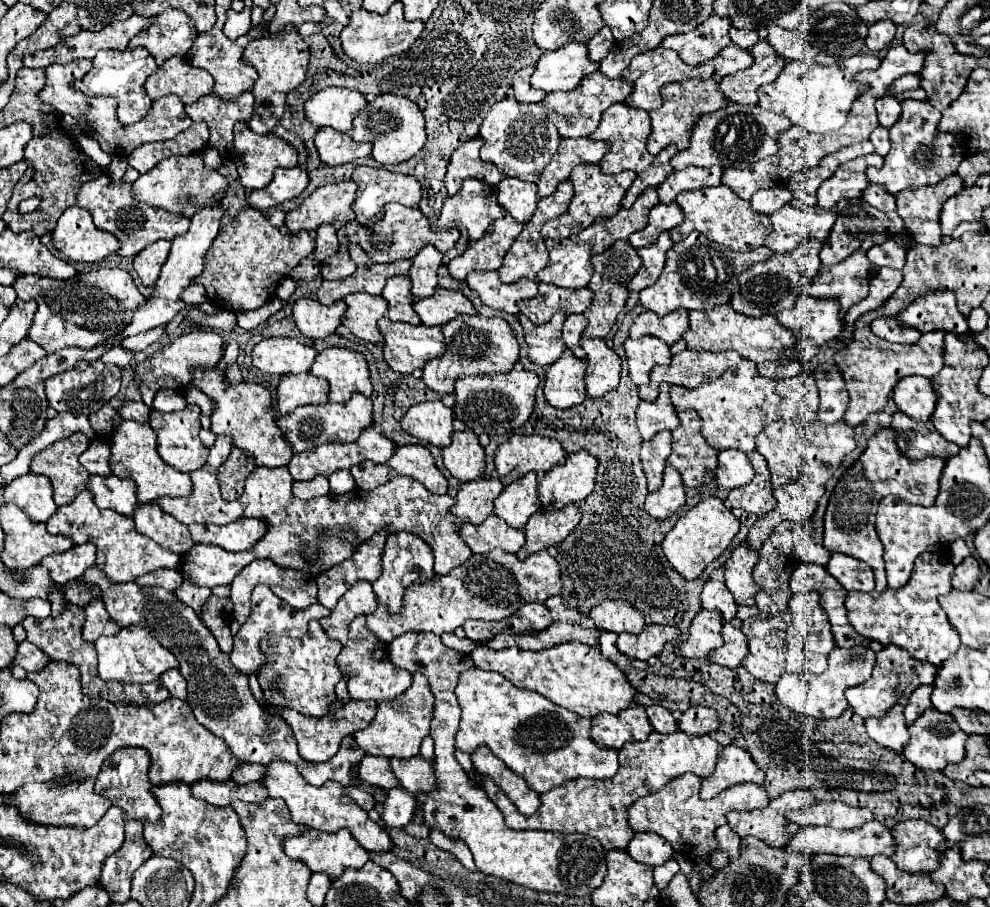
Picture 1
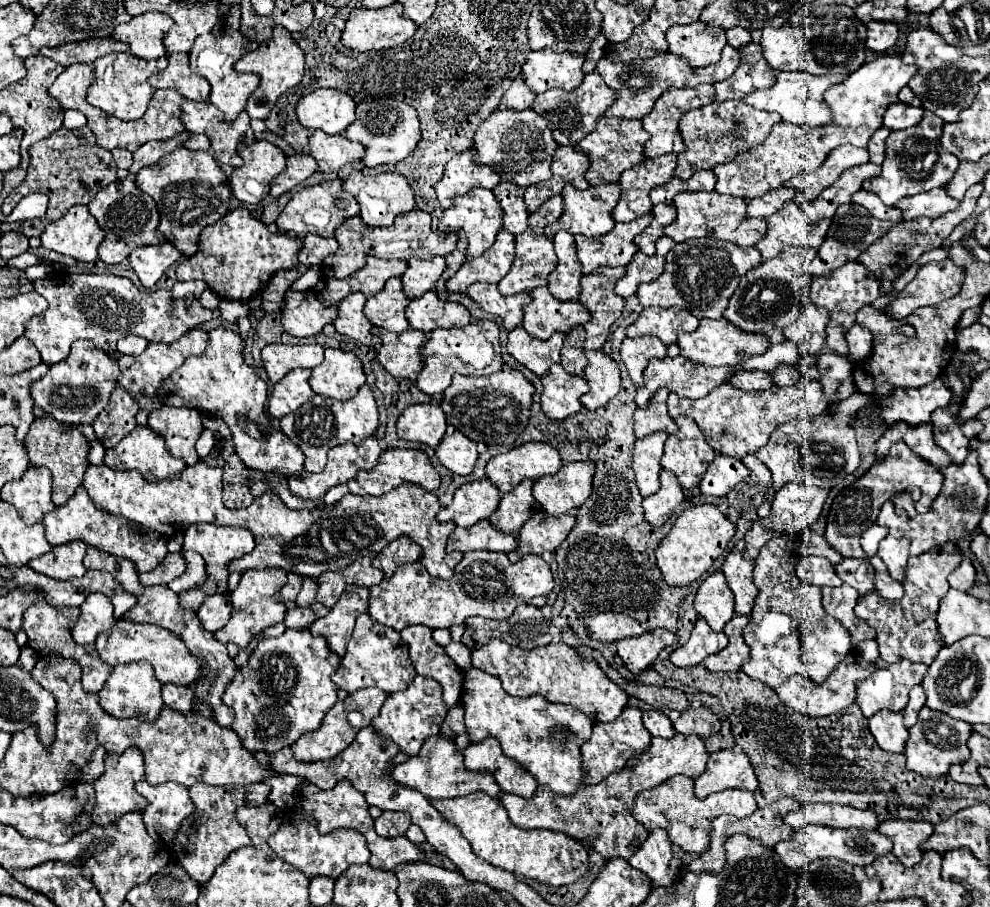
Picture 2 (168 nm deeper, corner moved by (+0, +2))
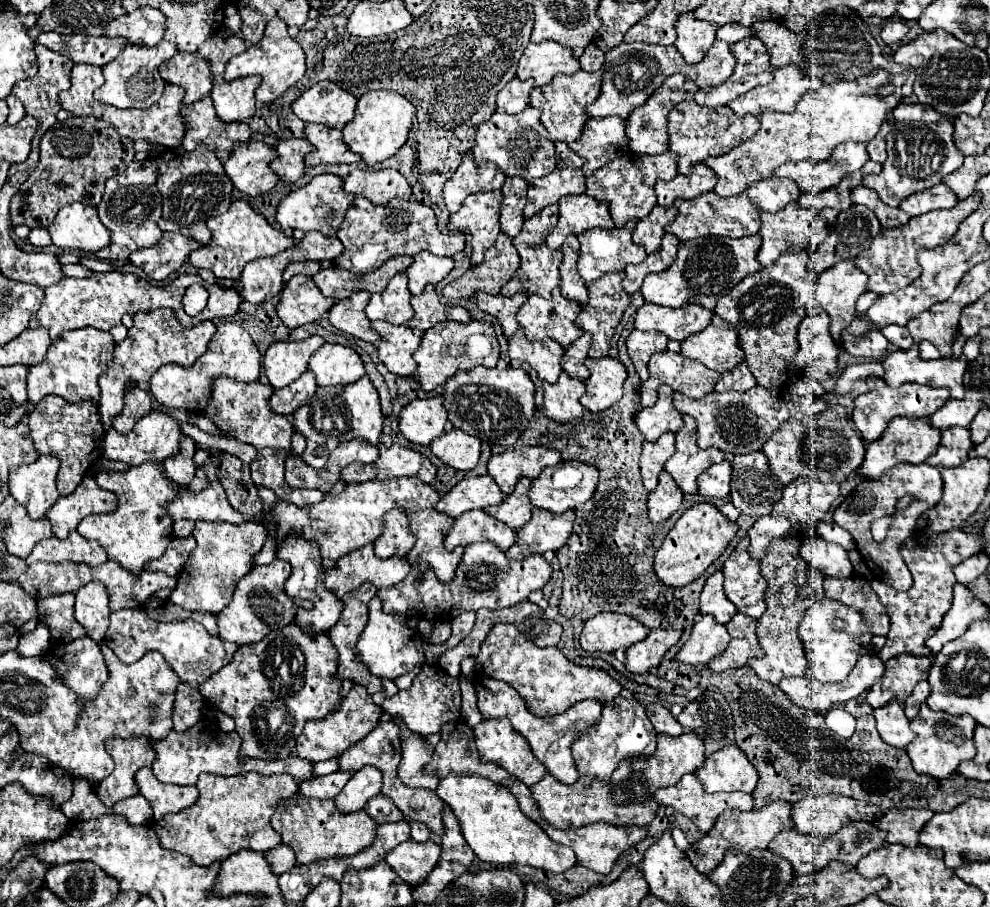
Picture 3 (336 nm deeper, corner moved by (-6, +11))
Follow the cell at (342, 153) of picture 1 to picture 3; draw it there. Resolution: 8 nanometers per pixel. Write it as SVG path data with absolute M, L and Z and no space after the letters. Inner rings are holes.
M306 124L306 140L314 146L310 154L304 156L306 166L318 164L354 164L362 158L352 154L342 140L342 132L324 124Z

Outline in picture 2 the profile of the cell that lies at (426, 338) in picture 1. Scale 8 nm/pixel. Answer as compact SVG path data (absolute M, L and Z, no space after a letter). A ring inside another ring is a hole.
M372 327L372 333L382 339L382 347L378 349L380 365L392 377L416 379L422 369L422 343L428 341L428 335L418 329L408 329L404 333L390 333L382 327Z

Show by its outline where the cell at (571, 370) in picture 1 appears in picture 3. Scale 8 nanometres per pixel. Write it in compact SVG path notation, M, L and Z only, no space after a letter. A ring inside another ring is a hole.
M560 374L556 384L544 384L544 414L554 420L554 422L572 422L582 418L584 414L584 406L580 404L580 396L586 392L584 382L580 382L578 378L568 378L568 374Z

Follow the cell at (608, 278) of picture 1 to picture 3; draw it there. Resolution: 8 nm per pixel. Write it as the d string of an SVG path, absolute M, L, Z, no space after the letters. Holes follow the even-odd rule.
M624 272L608 274L608 278L600 278L600 282L594 282L588 288L590 300L582 308L582 312L578 314L576 326L592 336L592 346L590 346L590 352L588 352L590 358L604 358L608 354L608 346L610 346L610 340L612 340L612 336L616 332L616 326L618 326L624 310L630 304L630 296L622 290L622 280L624 280Z

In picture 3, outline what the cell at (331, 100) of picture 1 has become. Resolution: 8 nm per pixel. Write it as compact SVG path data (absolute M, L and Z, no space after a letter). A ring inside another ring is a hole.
M318 82L294 104L292 112L302 122L324 124L342 130L354 118L356 98L332 82Z

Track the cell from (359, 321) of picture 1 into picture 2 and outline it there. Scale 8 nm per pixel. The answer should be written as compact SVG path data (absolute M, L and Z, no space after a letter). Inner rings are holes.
M360 291L342 299L340 313L334 321L334 327L338 333L348 335L348 337L352 337L352 339L356 339L368 347L378 349L380 339L370 331L372 323L364 315L364 305L366 305L366 295L362 295Z

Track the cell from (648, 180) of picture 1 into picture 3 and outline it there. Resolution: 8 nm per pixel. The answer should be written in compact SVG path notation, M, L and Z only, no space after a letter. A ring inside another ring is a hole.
M672 152L660 154L660 156L638 156L638 154L624 154L600 170L596 174L586 178L586 196L604 200L610 208L610 216L614 224L620 228L628 220L642 220L650 214L650 210L656 206L656 194L654 184L656 180L672 180L676 172L676 158Z

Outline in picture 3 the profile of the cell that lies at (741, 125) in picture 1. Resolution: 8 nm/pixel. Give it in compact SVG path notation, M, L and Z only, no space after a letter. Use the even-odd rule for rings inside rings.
M680 102L670 114L668 114L668 148L670 152L674 152L678 156L678 174L688 176L692 166L696 162L702 162L702 158L710 158L710 156L720 156L736 146L740 146L742 142L750 140L760 128L760 120L758 116L744 116L738 118L736 114L732 114L728 110L728 106L720 106L716 110L708 110L700 104L692 102Z

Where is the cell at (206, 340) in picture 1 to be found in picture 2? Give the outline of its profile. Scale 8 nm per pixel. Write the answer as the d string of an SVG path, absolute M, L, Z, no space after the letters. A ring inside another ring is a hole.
M192 329L188 333L184 333L180 339L172 341L172 343L150 343L148 349L142 355L122 355L118 359L120 365L120 385L126 387L126 391L134 393L134 395L148 395L154 397L154 393L158 393L160 385L172 375L174 369L178 369L186 357L190 355L202 355L206 351L208 345L208 331L204 329Z

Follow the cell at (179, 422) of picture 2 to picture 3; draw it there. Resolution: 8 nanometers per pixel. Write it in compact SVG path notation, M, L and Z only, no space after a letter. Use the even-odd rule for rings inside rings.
M184 436L180 442L180 450L176 452L176 456L166 458L164 460L164 470L168 474L168 478L172 478L176 484L190 484L196 472L196 466L192 462L192 456L196 452L196 444L192 438Z

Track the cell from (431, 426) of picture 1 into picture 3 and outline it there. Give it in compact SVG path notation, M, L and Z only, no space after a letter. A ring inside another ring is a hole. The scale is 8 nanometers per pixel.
M442 396L412 400L408 406L402 408L398 422L400 432L406 440L428 446L432 438L438 438L444 432L446 414L442 406Z

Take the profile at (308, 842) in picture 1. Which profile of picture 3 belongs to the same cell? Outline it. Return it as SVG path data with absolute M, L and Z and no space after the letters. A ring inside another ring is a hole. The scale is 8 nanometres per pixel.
M298 792L288 800L280 800L272 816L272 828L282 836L286 846L292 846L298 864L308 864L324 858L352 856L362 852L374 842L378 824L364 810L344 814L336 808L334 800L308 798Z

